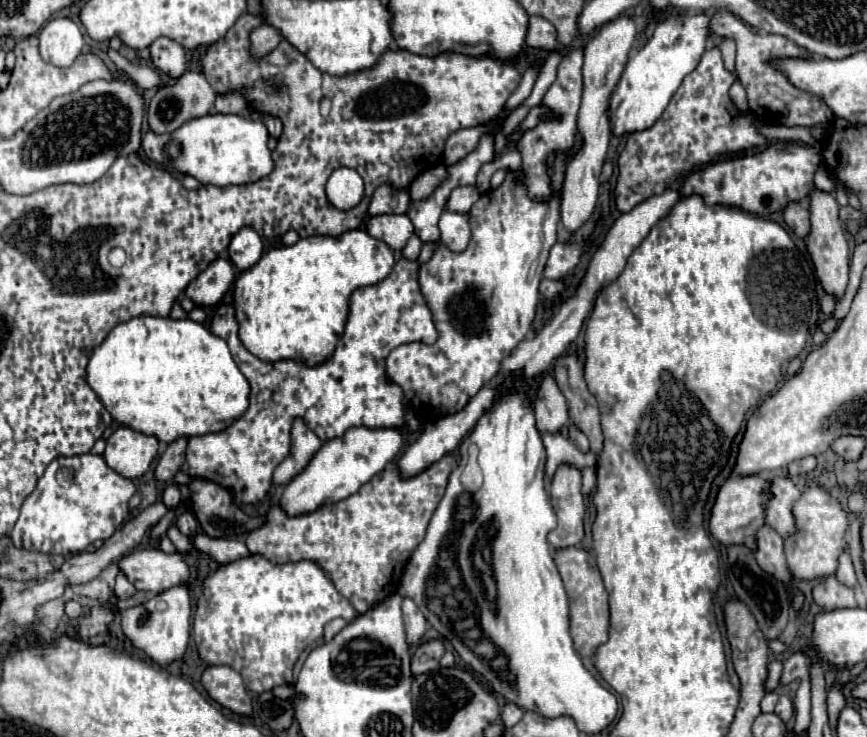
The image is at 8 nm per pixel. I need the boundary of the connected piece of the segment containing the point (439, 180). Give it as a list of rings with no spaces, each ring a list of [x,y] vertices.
[[[435,166],[435,168],[423,170],[423,172],[413,180],[413,184],[409,186],[411,202],[429,198],[429,196],[433,194],[433,190],[439,188],[445,180],[447,180],[447,166]]]

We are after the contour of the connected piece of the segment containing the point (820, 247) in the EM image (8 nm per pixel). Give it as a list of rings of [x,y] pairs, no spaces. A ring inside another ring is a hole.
[[[813,190],[809,208],[811,208],[811,234],[807,238],[807,250],[811,254],[823,290],[831,294],[835,300],[841,300],[849,282],[849,246],[839,222],[839,204],[835,202],[833,194]]]

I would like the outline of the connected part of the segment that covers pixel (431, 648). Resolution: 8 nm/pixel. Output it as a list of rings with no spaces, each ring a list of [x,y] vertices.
[[[429,640],[429,642],[423,642],[415,654],[413,654],[413,660],[411,660],[411,670],[413,674],[423,674],[423,672],[429,672],[429,670],[435,670],[439,666],[439,660],[445,652],[445,644],[441,640]]]

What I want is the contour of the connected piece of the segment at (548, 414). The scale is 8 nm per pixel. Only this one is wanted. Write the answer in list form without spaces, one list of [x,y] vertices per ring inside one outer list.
[[[553,376],[543,378],[537,390],[533,412],[535,412],[539,432],[559,432],[569,422],[567,400],[557,388]]]

